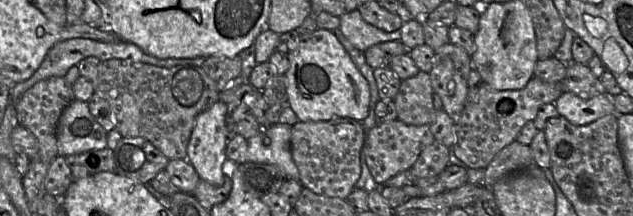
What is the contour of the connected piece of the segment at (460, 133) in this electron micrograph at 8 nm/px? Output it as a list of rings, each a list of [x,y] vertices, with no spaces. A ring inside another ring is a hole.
[[[533,76],[526,86],[519,90],[494,90],[481,83],[472,103],[466,105],[458,122],[455,123],[455,141],[451,147],[455,156],[468,168],[486,169],[494,157],[516,138],[522,127],[533,122],[539,108],[547,103],[555,103],[562,93],[562,83],[548,83]]]

